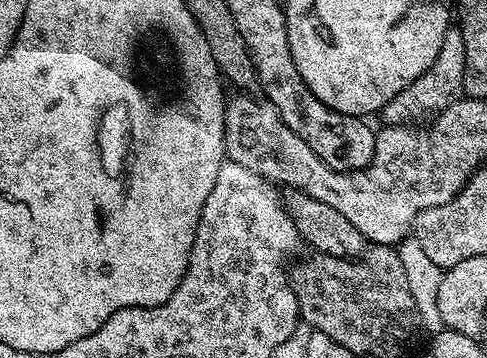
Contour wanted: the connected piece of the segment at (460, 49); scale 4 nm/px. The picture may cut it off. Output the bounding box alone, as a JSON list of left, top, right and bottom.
[382,28,466,126]

